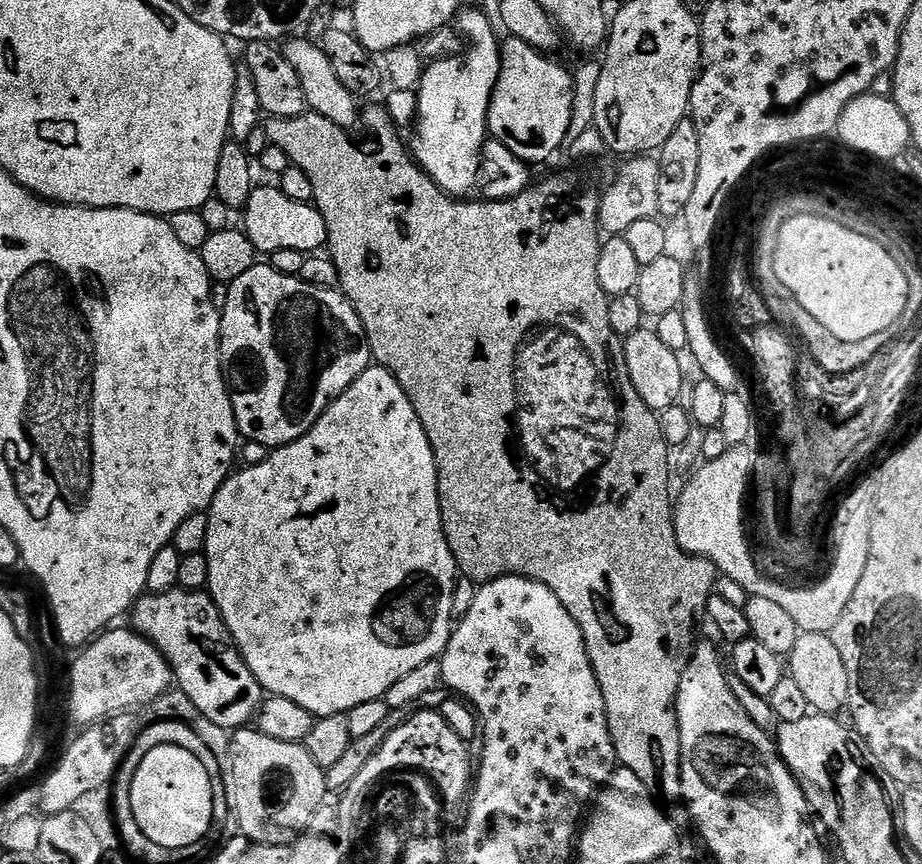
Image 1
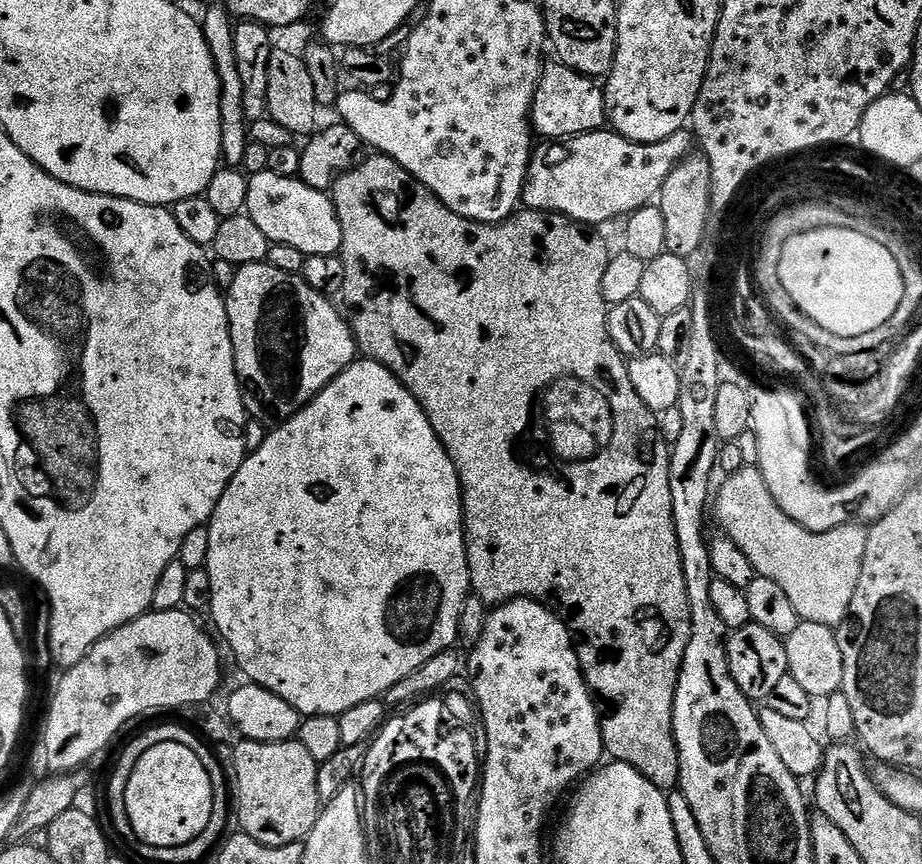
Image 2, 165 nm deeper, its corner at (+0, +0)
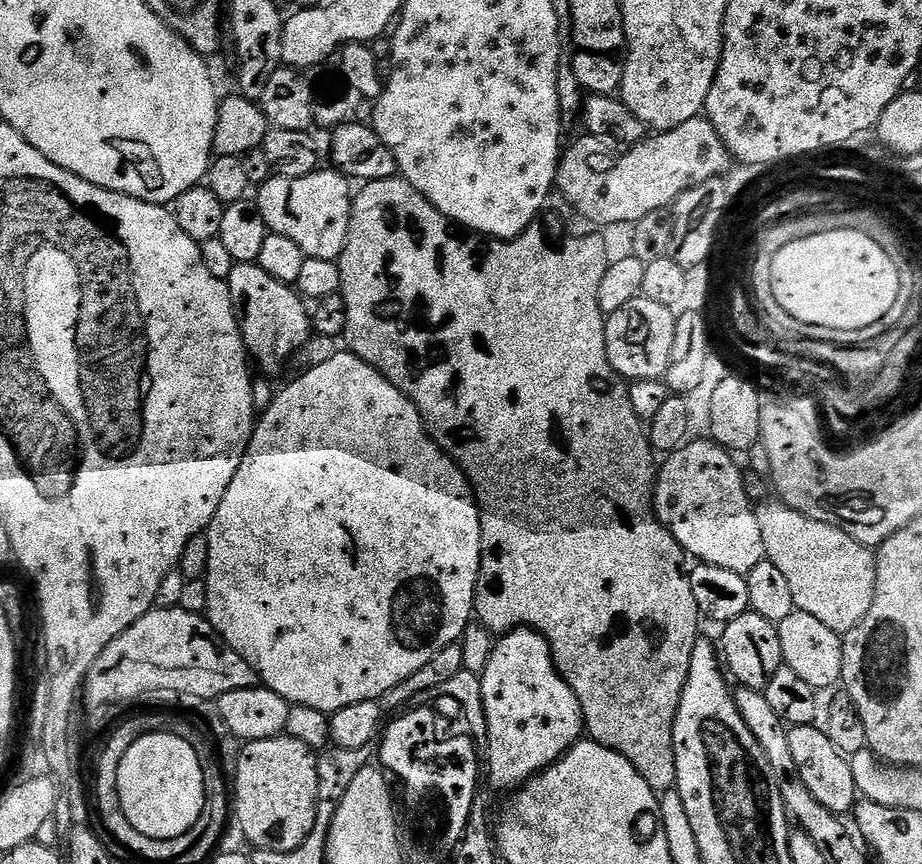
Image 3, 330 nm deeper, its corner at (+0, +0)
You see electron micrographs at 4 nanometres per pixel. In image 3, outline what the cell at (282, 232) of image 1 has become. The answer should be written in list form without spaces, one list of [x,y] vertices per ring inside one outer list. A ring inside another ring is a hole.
[[[324,171],[311,172],[306,174],[306,178],[272,174],[259,185],[260,196],[255,197],[255,202],[269,232],[282,234],[282,238],[291,238],[295,244],[302,246],[305,257],[339,261],[350,230],[354,188],[348,177],[340,172]]]

